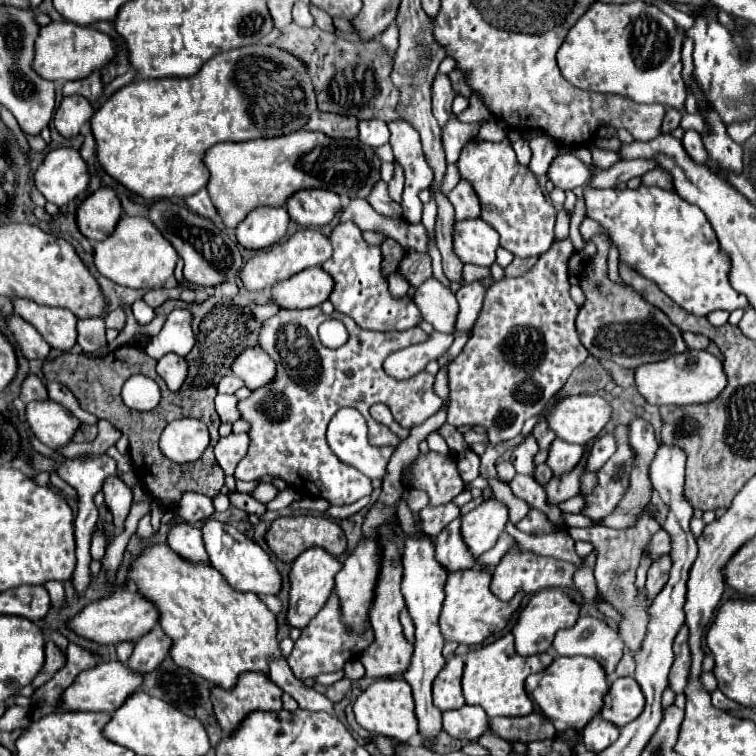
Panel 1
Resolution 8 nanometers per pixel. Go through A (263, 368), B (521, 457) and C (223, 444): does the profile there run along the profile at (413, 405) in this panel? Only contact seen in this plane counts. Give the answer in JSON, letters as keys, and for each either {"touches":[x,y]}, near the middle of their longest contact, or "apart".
{"A":{"touches":[276,368]},"B":"apart","C":{"touches":[244,455]}}

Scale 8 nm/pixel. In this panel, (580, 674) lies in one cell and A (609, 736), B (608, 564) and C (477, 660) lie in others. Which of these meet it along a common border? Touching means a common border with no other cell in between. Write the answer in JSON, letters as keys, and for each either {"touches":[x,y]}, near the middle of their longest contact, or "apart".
{"A":{"touches":[589,720]},"B":"apart","C":{"touches":[530,675]}}

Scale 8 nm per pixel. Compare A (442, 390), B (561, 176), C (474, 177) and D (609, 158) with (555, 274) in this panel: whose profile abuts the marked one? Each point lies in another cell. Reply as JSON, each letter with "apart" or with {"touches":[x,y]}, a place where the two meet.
{"A":{"touches":[447,383]},"B":"apart","C":{"touches":[546,249]},"D":"apart"}

